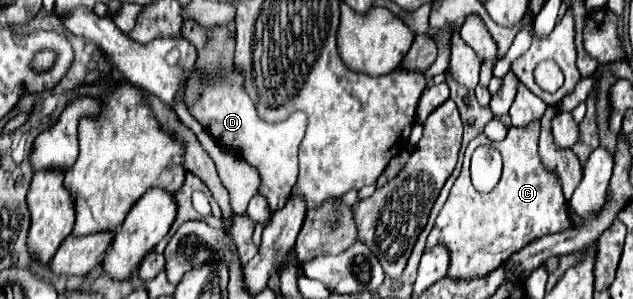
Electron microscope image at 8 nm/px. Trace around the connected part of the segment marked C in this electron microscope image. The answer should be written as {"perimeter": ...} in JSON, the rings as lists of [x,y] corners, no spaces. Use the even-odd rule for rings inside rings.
{"perimeter":[[[532,122],[524,128],[512,126],[506,138],[500,142],[490,142],[484,134],[480,134],[468,144],[464,152],[462,172],[456,178],[450,196],[440,210],[426,242],[426,248],[446,246],[450,254],[448,276],[452,276],[454,280],[486,278],[532,240],[574,228],[566,210],[566,198],[562,194],[560,182],[556,180],[556,176],[546,172],[538,158],[538,136],[540,122]],[[482,144],[494,146],[504,160],[500,184],[488,194],[480,194],[474,190],[468,172],[470,156]]]}

